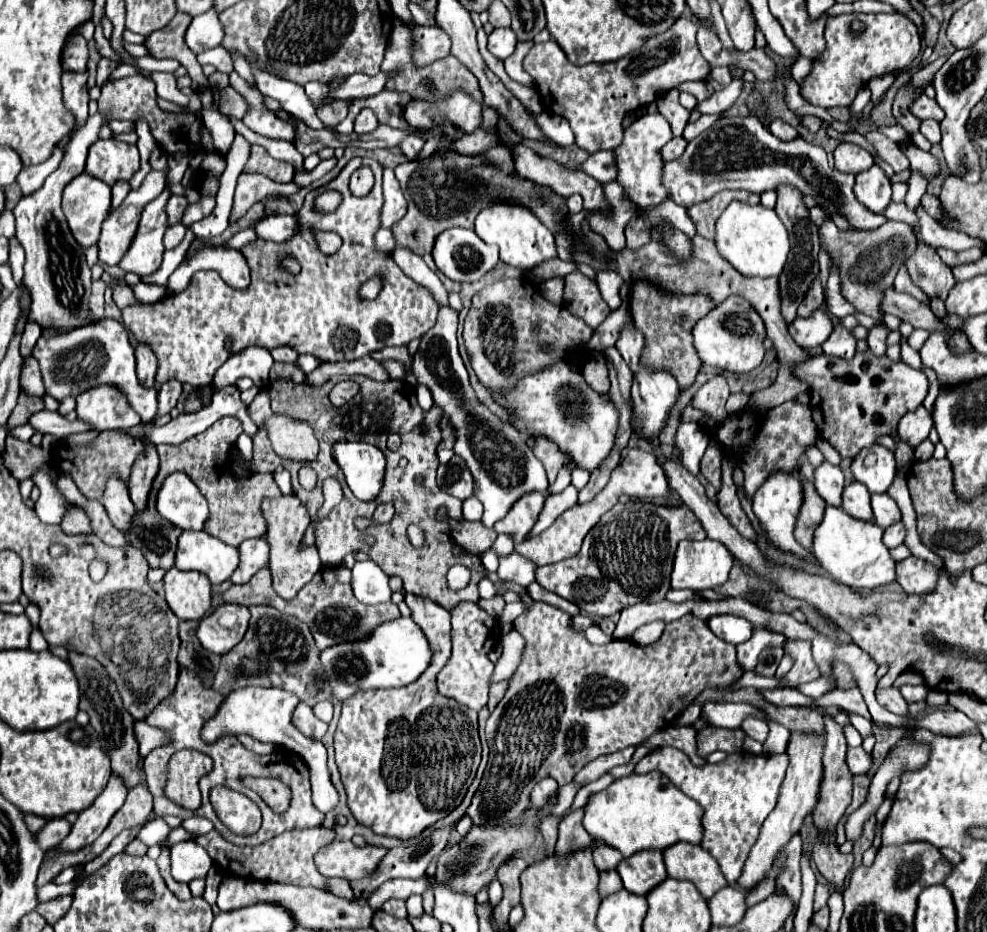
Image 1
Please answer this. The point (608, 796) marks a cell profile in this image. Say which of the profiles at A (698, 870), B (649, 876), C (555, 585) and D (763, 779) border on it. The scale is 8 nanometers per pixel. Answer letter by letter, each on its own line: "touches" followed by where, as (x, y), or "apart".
A: touches (681, 841)
B: touches (642, 850)
C: apart
D: touches (683, 792)

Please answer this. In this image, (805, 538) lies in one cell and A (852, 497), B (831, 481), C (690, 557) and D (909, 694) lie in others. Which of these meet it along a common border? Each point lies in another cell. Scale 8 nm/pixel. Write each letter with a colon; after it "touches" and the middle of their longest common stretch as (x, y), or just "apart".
A: apart
B: touches (819, 494)
C: apart
D: apart

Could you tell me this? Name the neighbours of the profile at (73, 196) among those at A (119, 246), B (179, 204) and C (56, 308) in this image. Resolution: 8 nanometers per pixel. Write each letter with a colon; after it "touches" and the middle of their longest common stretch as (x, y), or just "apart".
A: touches (101, 226)
B: apart
C: touches (64, 212)

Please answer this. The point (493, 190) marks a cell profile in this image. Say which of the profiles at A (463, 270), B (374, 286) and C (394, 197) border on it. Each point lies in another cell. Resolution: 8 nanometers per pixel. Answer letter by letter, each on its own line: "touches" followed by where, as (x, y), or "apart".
A: touches (447, 229)
B: apart
C: touches (404, 197)

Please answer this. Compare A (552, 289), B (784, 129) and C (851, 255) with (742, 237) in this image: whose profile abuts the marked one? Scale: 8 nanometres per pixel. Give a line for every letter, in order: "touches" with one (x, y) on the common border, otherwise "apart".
A: apart
B: apart
C: apart

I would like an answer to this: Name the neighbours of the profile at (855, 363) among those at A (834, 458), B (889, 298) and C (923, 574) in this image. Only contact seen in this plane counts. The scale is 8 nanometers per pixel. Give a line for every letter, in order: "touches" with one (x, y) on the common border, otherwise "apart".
A: touches (830, 445)
B: apart
C: apart

